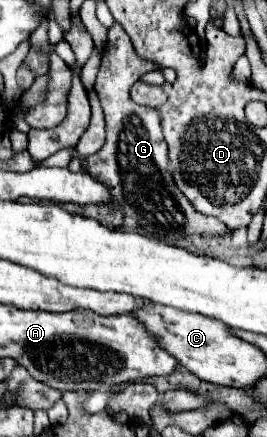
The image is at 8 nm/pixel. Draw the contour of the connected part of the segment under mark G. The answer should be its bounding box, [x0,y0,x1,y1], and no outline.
[86,24,228,242]

